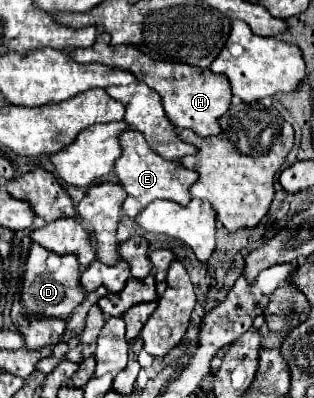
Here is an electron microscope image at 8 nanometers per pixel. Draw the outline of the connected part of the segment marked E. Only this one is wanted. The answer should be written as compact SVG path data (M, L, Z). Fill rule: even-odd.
M138 130L124 132L120 136L120 142L122 142L122 156L120 160L116 160L114 172L120 184L124 186L124 190L128 192L124 206L122 206L124 214L128 214L130 218L136 218L154 200L172 200L182 206L186 206L192 200L190 186L198 180L194 170L184 168L178 160L172 162L172 160L164 160L162 156L158 156L146 142L144 134L140 134Z

